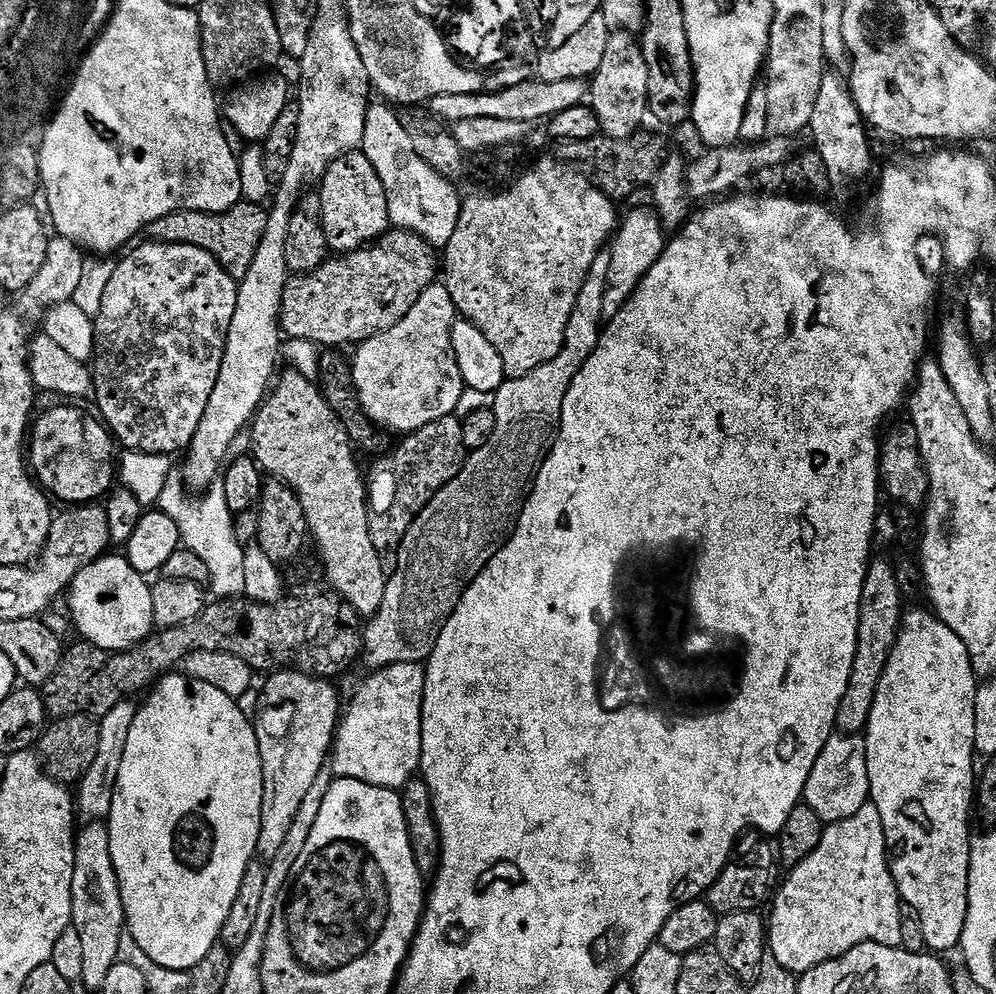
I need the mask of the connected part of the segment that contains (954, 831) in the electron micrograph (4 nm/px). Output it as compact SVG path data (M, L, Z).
M908 610L900 618L900 633L896 636L896 645L886 662L886 670L882 674L882 682L878 682L878 690L874 694L874 710L870 710L870 718L868 719L866 735L864 736L864 745L866 746L866 770L870 778L870 803L878 806L878 814L882 814L882 826L884 827L884 837L886 838L886 846L888 847L888 859L890 861L892 877L896 883L897 890L900 892L900 899L907 907L908 904L912 907L909 908L911 915L920 921L925 949L931 950L936 954L945 954L944 952L950 951L951 948L953 950L959 949L960 939L966 926L966 914L968 913L968 879L970 878L970 854L972 853L972 840L970 839L970 835L968 836L968 819L974 816L974 793L977 785L977 781L974 779L974 772L972 776L972 759L977 759L978 756L976 743L974 742L974 702L976 701L978 677L976 671L972 669L972 659L966 650L966 642L962 642L962 638L958 638L958 634L954 634L954 630L950 630L950 626L942 623L939 616L933 614L931 611L928 612L912 612L912 610Z

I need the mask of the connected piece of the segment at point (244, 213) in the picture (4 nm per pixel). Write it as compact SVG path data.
M238 202L225 212L175 212L166 214L166 218L158 218L146 232L157 244L189 244L206 250L206 254L214 254L216 261L224 267L230 278L241 281L250 270L250 262L254 262L254 254L258 254L258 242L266 230L267 211L261 205Z

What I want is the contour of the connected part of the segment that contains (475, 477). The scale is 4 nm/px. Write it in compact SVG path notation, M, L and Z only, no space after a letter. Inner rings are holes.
M608 250L600 252L598 258L594 258L594 266L590 266L590 274L586 274L586 282L582 290L578 290L570 322L566 322L564 349L554 354L550 362L542 362L538 370L530 370L530 374L517 380L505 379L502 387L494 394L491 409L496 415L496 425L494 434L490 434L490 442L471 453L460 473L442 490L438 490L425 508L415 513L415 520L401 542L398 568L389 577L382 606L369 619L362 634L361 661L365 664L365 669L376 671L386 665L419 664L427 661L437 645L438 635L461 601L462 594L472 585L474 578L478 578L480 571L496 557L498 550L516 527L532 486L536 483L540 467L560 431L560 411L562 402L566 402L568 387L574 382L574 374L582 370L586 358L594 354L594 346L598 346L598 338L605 323L602 302L606 302L606 274L610 274Z

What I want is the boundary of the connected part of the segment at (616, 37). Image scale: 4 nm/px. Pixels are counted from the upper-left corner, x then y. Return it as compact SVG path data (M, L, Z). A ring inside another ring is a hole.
M613 31L606 42L606 55L602 66L590 78L590 107L600 123L600 132L610 138L630 138L641 131L640 123L648 110L648 83L646 58L640 49L640 41L631 32Z

